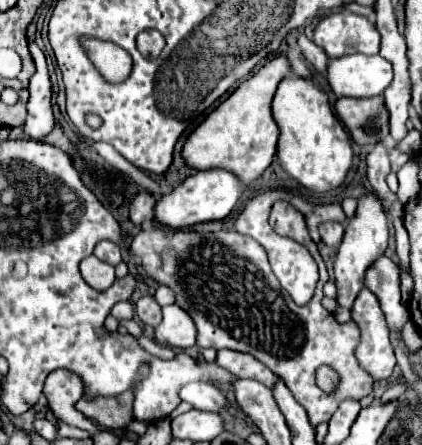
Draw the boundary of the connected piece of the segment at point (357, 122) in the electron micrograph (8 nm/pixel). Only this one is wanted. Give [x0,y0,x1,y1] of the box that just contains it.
[334,96,390,146]

